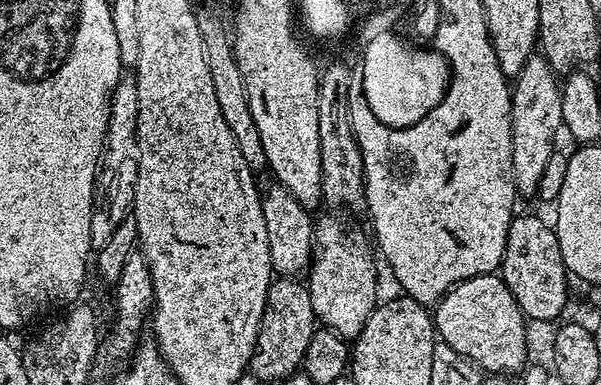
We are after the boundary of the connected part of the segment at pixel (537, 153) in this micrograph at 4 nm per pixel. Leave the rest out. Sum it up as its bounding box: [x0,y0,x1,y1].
[510,54,562,197]

